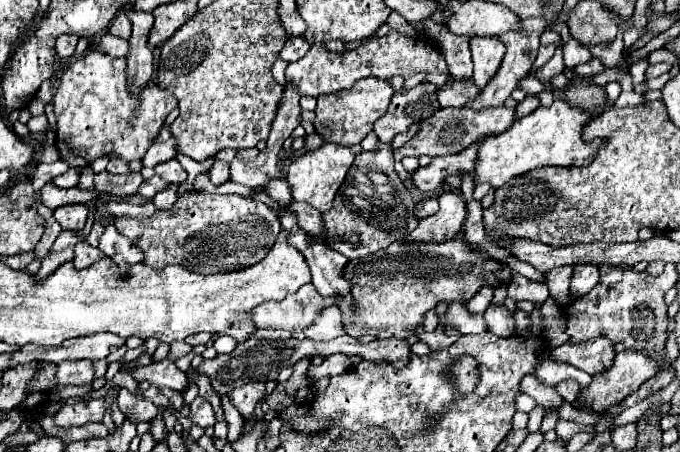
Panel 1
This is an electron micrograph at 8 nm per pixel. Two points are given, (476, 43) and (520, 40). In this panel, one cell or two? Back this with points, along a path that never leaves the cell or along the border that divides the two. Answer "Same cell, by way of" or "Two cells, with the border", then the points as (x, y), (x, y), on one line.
Two cells, with the border (482, 90), (499, 71), (500, 62), (503, 62), (503, 57), (506, 53), (506, 47), (502, 41), (499, 41), (498, 37)

